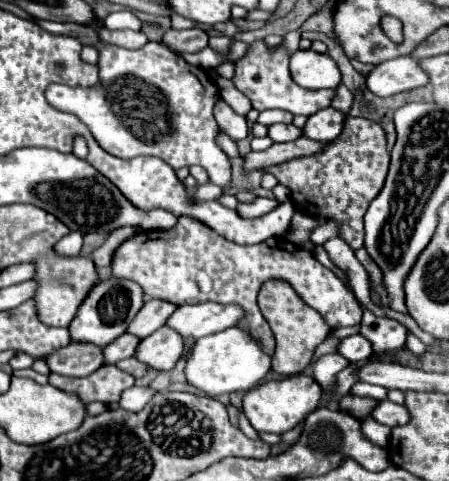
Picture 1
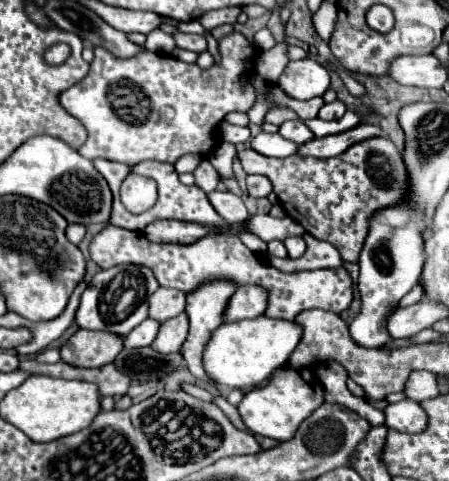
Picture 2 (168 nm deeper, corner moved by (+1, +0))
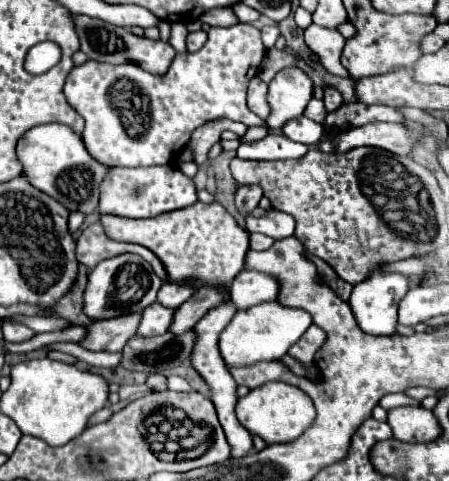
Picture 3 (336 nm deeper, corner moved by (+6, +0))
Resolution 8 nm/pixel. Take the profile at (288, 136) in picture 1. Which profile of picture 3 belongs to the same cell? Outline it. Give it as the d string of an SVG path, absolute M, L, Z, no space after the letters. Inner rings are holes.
M300 116L300 118L286 122L282 130L290 140L302 142L306 146L314 146L314 142L318 142L318 138L322 138L322 134L324 134L324 126L312 122L306 116Z

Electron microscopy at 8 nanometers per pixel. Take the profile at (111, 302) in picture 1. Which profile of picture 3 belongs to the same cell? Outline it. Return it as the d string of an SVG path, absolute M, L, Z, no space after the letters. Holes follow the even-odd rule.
M120 254L100 262L88 274L88 288L84 292L84 312L90 318L104 320L122 314L140 312L156 302L156 294L164 282L156 276L152 266L136 254Z

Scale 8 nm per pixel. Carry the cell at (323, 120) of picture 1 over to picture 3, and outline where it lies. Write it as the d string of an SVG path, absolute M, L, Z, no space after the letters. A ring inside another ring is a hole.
M324 86L324 104L326 104L326 110L328 112L334 112L342 106L342 96L336 88L332 86Z

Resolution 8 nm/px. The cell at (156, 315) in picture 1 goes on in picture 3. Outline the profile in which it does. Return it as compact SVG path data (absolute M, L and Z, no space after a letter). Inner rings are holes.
M166 282L160 292L158 292L158 302L162 306L170 306L170 308L178 308L180 304L184 304L190 296L194 294L194 288L188 284L176 284L176 282Z

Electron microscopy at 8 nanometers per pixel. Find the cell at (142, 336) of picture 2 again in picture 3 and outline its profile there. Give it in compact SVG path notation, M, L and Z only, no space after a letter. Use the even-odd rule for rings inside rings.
M154 302L150 308L144 310L138 334L142 334L142 336L164 334L164 332L168 332L172 320L174 320L174 308L166 308L166 306Z

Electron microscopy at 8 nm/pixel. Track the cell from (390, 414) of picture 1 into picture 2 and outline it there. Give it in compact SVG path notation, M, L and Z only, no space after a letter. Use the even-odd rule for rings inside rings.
M401 400L397 404L389 404L385 410L385 424L399 432L421 432L427 426L427 414L413 400Z

